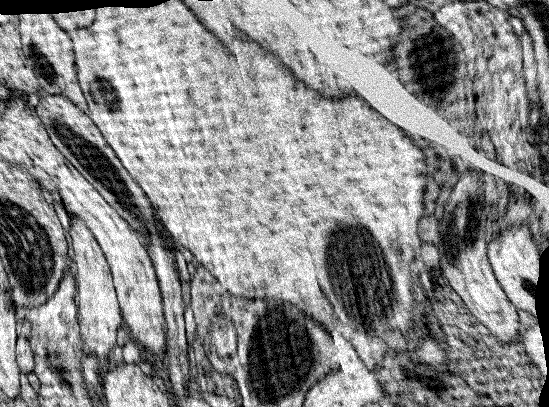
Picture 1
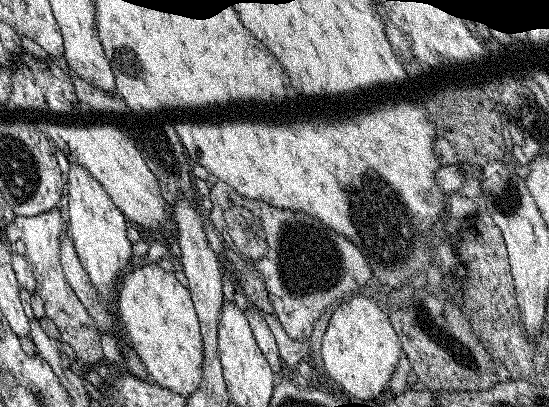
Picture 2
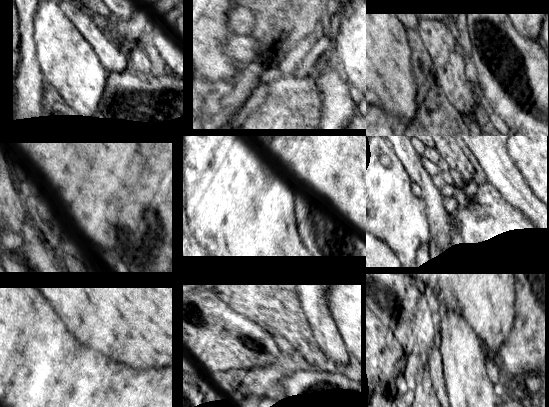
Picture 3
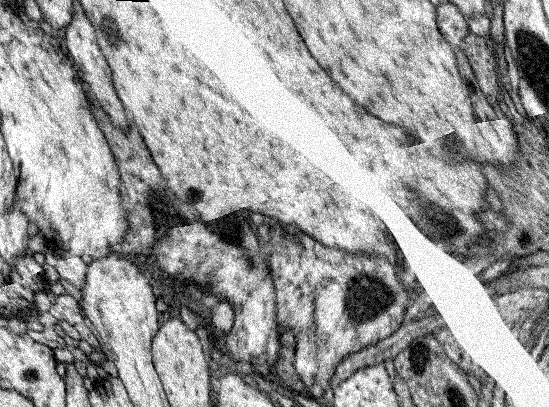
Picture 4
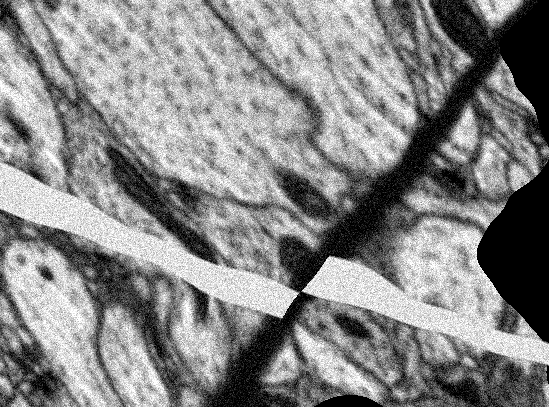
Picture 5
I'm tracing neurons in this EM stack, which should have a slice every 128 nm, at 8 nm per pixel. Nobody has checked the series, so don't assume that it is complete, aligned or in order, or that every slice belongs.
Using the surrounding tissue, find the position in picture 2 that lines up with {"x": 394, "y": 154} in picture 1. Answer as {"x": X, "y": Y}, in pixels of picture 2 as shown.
{"x": 415, "y": 112}

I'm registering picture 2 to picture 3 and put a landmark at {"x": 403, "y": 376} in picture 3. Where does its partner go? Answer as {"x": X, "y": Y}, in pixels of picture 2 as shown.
{"x": 11, "y": 228}

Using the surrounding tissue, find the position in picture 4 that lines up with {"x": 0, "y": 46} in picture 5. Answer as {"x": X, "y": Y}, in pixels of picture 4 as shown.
{"x": 49, "y": 74}

